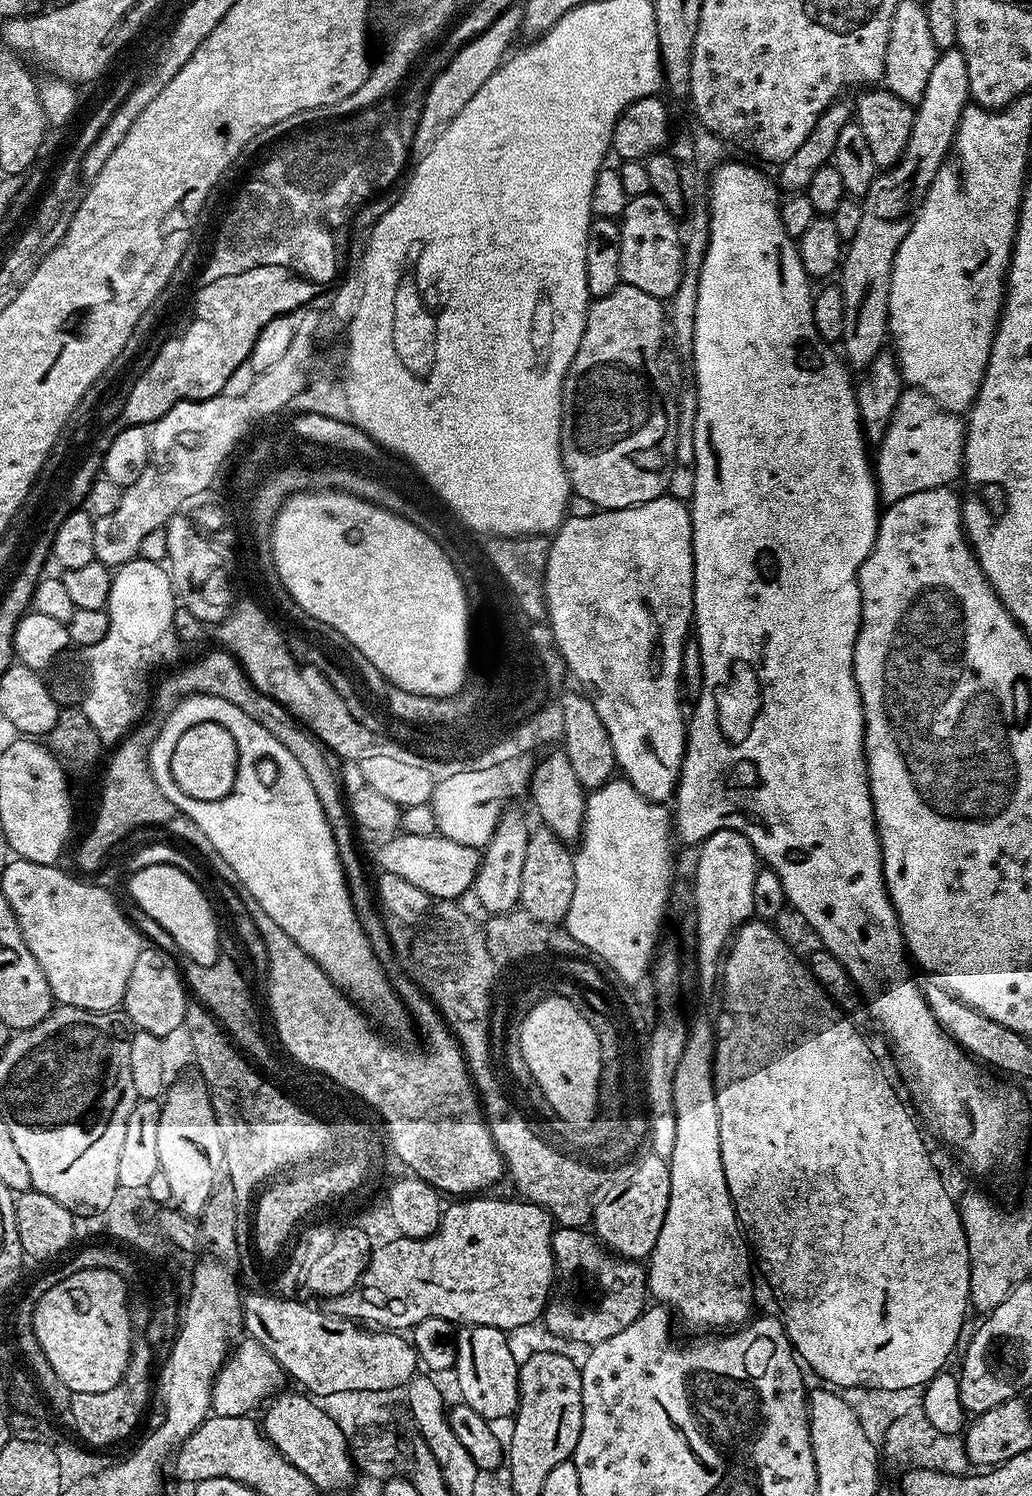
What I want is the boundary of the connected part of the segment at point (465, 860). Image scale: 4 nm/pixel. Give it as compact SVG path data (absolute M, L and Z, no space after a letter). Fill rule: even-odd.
M396 834L376 852L376 860L383 871L406 878L418 890L426 890L429 898L440 902L452 902L476 882L476 871L480 869L481 853L470 846L462 846L439 834L419 836L418 834ZM393 839L393 840L392 840ZM437 896L437 897L436 897Z

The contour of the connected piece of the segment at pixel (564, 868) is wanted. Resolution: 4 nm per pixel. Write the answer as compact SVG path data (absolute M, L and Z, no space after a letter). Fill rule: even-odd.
M540 826L533 831L526 842L526 862L522 862L522 886L520 887L519 907L530 918L543 924L553 926L567 921L570 910L570 898L574 898L574 866L573 853L568 852L569 845L548 829Z

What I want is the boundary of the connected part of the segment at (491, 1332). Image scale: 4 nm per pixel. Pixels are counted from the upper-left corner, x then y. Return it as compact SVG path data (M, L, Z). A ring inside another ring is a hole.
M469 1324L461 1327L456 1334L456 1388L460 1391L459 1399L470 1406L470 1410L478 1410L482 1418L489 1422L507 1421L520 1405L520 1365L516 1364L511 1353L509 1333L503 1328L494 1326L478 1326Z

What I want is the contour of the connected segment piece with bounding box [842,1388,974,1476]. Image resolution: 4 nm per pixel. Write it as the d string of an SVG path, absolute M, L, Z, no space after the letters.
M846 1388L843 1398L858 1414L866 1438L881 1453L903 1466L934 1468L939 1472L967 1476L973 1471L963 1435L942 1433L931 1425L924 1409L924 1393L918 1388L882 1390L881 1388Z

